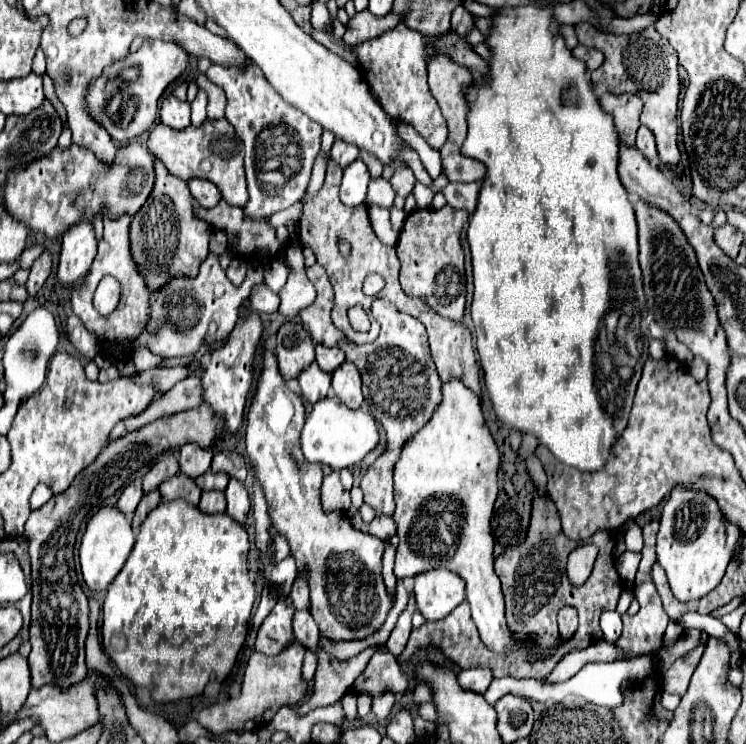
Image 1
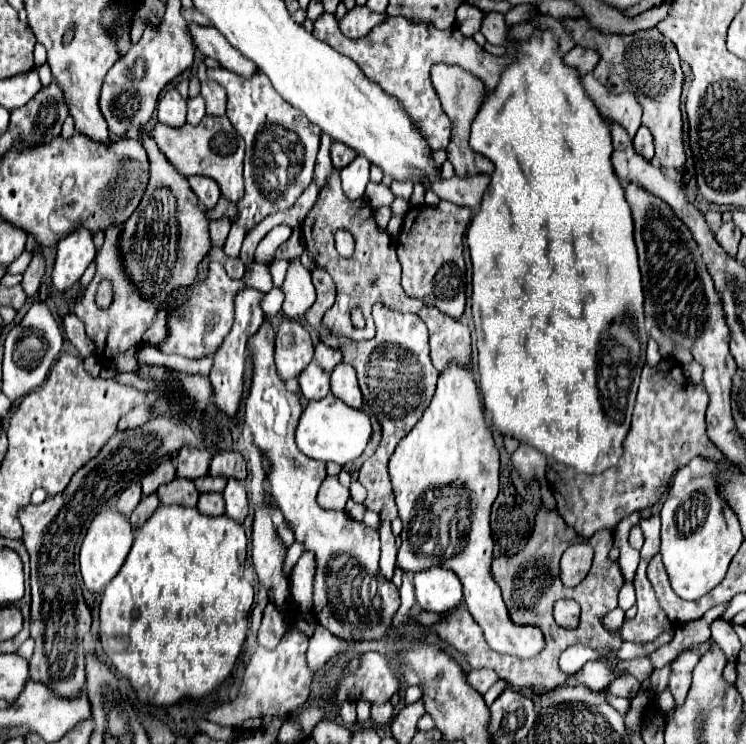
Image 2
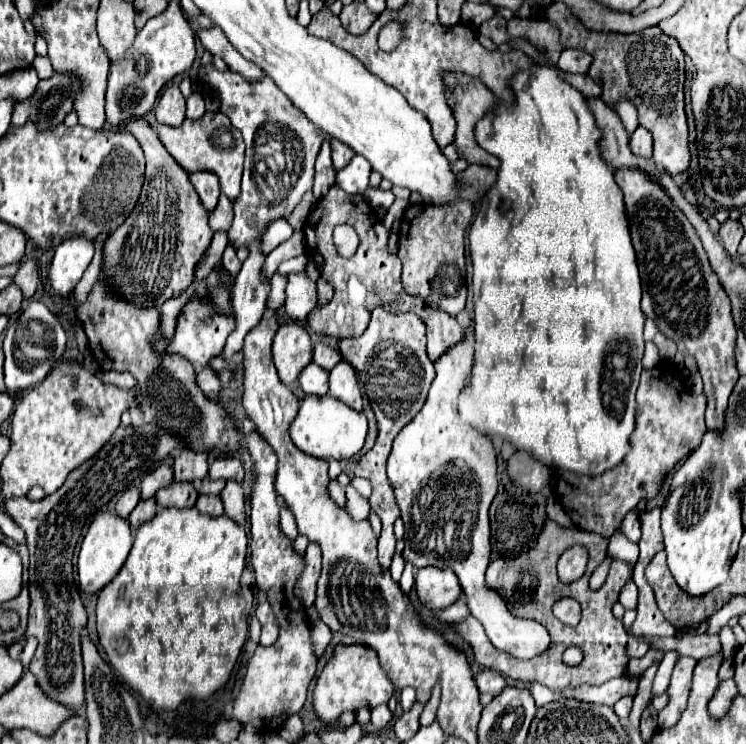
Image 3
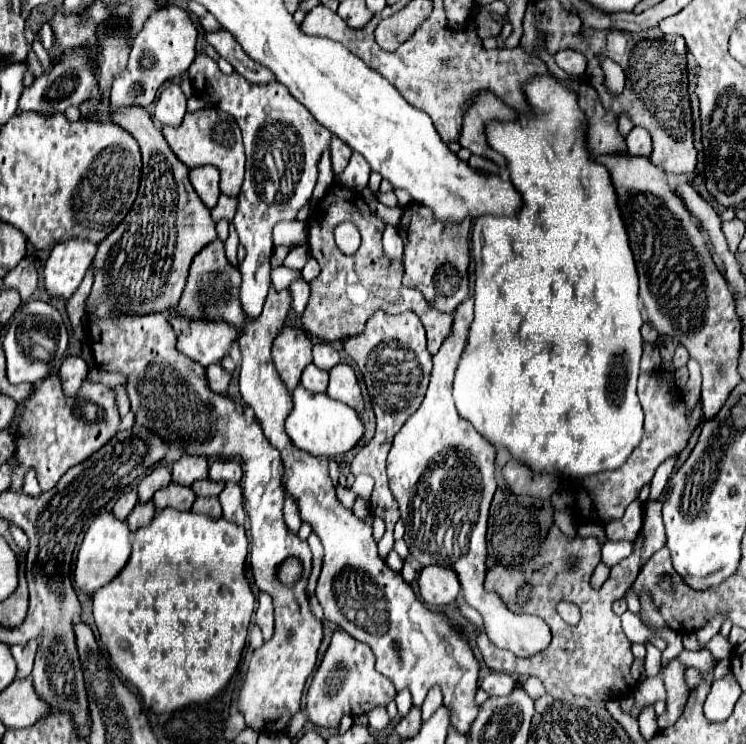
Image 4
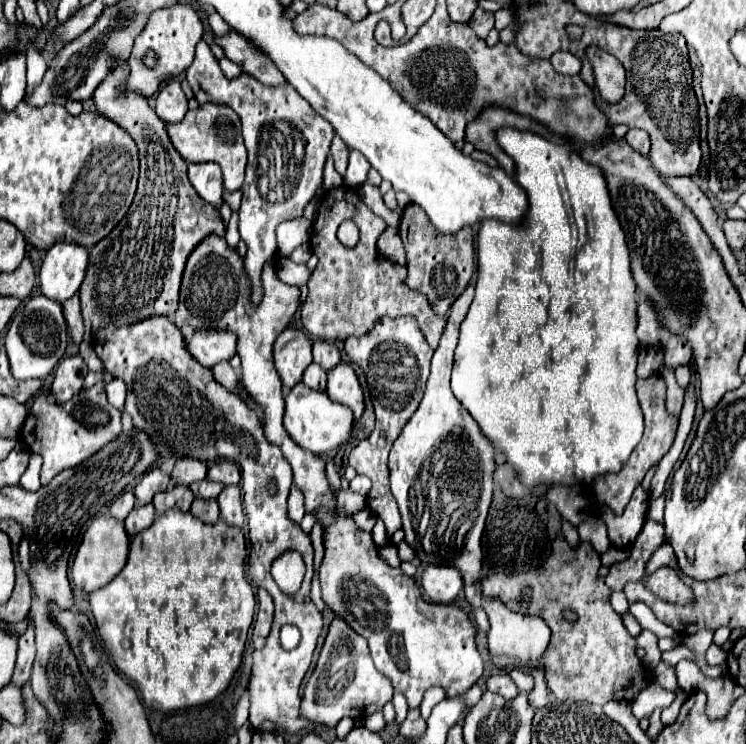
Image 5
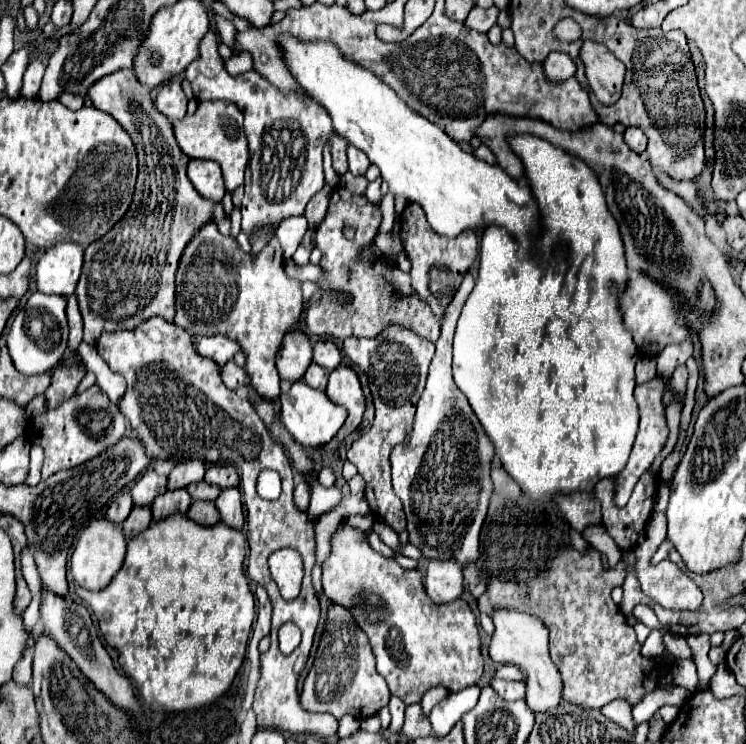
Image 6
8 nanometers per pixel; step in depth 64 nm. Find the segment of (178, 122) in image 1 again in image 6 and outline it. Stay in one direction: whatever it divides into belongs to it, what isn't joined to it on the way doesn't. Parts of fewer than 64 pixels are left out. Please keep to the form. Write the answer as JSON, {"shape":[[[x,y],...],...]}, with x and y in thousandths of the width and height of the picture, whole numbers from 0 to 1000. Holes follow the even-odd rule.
{"shape":[[[231,105],[214,118],[206,140],[214,151],[223,153],[225,161],[233,164],[233,161],[244,161],[249,156],[249,137],[252,134],[249,134],[249,126],[244,121],[241,105]]]}

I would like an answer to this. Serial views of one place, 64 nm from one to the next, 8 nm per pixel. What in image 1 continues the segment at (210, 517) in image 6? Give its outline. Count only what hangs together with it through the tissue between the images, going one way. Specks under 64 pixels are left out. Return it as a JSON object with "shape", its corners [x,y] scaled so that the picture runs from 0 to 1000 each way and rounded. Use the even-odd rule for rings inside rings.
{"shape":[[[271,661],[271,669],[268,669],[268,677],[265,683],[273,688],[273,691],[292,691],[292,688],[303,688],[303,669],[300,669],[300,661]]]}

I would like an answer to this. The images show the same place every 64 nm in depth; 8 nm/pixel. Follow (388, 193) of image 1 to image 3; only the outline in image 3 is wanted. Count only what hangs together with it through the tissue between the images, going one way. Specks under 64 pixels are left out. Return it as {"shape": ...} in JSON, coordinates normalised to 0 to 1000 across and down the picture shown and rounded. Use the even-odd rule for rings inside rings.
{"shape":[[[493,253],[491,258],[488,258],[488,266],[496,272],[496,274],[525,274],[528,272],[528,261],[525,258],[515,258],[515,255],[509,255],[509,253]]]}

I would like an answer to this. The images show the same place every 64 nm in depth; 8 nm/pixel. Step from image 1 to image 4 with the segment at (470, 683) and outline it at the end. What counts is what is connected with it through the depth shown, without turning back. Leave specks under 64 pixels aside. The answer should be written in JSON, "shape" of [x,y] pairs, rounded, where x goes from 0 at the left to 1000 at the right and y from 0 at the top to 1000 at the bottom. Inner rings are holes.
{"shape":[[[662,903],[662,906],[654,906],[643,922],[649,930],[654,930],[654,935],[681,935],[692,925],[692,917],[684,906]]]}

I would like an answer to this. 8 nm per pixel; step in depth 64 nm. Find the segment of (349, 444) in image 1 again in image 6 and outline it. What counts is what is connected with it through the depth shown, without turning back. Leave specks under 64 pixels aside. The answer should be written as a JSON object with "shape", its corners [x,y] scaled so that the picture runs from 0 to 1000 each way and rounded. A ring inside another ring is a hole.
{"shape":[[[402,511],[389,516],[389,522],[375,530],[375,562],[383,578],[391,583],[394,594],[399,594],[408,602],[421,602],[448,589],[448,583],[456,578],[456,573],[464,565],[464,551],[442,540],[437,527],[418,524],[410,513]]]}

